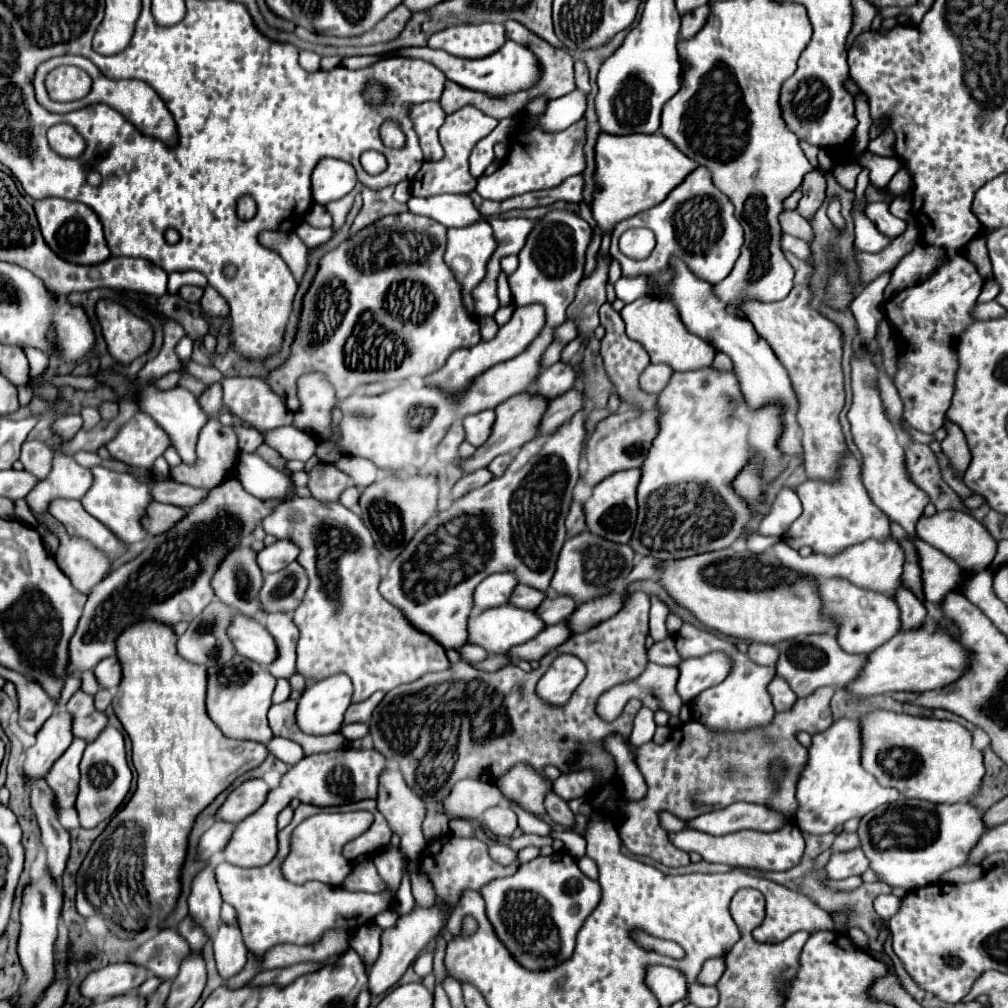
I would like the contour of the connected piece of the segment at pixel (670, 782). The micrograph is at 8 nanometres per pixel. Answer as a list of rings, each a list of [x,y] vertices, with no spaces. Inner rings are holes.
[[[820,687],[810,697],[798,699],[794,703],[794,709],[778,713],[772,725],[764,729],[746,733],[710,733],[702,723],[688,721],[674,733],[674,737],[670,737],[662,745],[650,741],[646,743],[646,747],[630,747],[634,763],[638,765],[648,785],[646,795],[638,801],[628,801],[620,791],[614,791],[610,799],[598,809],[620,819],[618,833],[630,853],[652,857],[654,861],[668,867],[688,865],[690,859],[688,853],[672,845],[668,831],[660,825],[660,811],[668,811],[682,821],[690,821],[712,809],[724,809],[736,801],[746,801],[768,803],[788,819],[794,819],[798,811],[796,783],[808,763],[808,749],[800,745],[796,735],[800,731],[826,731],[832,725],[832,695],[832,687]],[[776,757],[782,757],[782,761],[786,763],[786,771],[778,781],[778,791],[774,789],[768,773],[768,765]]]

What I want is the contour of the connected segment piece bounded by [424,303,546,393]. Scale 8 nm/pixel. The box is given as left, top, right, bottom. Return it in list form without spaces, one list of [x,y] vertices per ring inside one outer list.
[[[532,303],[532,305],[524,305],[524,307],[518,307],[512,315],[512,319],[500,327],[498,335],[492,339],[492,341],[480,341],[478,345],[470,347],[470,349],[458,349],[450,355],[450,359],[446,361],[446,365],[440,369],[440,373],[434,373],[430,377],[426,377],[424,381],[428,385],[438,385],[442,389],[448,389],[452,393],[456,393],[458,389],[464,389],[478,373],[490,369],[492,365],[496,363],[502,363],[502,361],[508,361],[516,355],[520,355],[522,351],[528,349],[528,345],[540,335],[540,331],[544,329],[546,325],[546,309],[544,305],[540,303]]]

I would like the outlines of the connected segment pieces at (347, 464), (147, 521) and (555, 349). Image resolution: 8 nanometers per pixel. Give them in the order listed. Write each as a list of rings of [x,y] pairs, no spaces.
[[[346,455],[340,461],[336,461],[336,465],[340,465],[342,471],[346,471],[352,477],[352,483],[362,491],[364,485],[370,485],[378,479],[378,467],[376,467],[376,477],[372,477],[374,473],[374,463],[370,459],[364,457],[352,457]]]
[[[150,503],[146,513],[142,515],[142,527],[146,529],[146,533],[158,535],[170,529],[170,525],[174,525],[174,521],[178,521],[178,517],[182,517],[184,509],[178,509],[174,505],[164,505],[164,503]]]
[[[554,341],[548,349],[546,349],[546,353],[544,353],[544,359],[542,359],[542,363],[540,363],[540,369],[548,369],[550,365],[554,365],[554,363],[558,363],[560,361],[560,351],[562,351],[562,343],[558,343],[558,341]]]

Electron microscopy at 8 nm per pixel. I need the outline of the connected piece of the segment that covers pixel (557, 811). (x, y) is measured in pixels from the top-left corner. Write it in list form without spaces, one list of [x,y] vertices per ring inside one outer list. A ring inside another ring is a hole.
[[[554,791],[546,793],[544,805],[546,805],[546,811],[554,823],[560,823],[560,825],[572,825],[574,823],[574,813],[570,811],[568,803],[560,795],[556,795]]]

